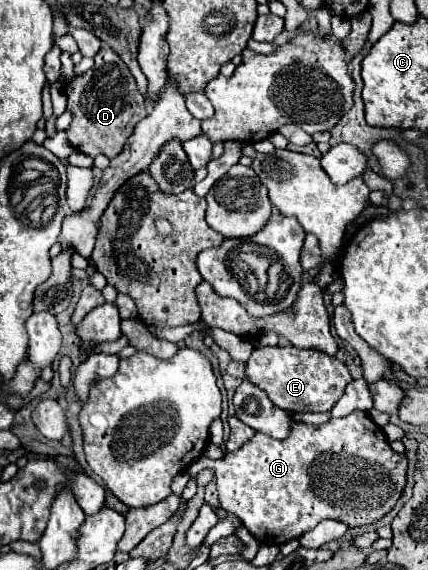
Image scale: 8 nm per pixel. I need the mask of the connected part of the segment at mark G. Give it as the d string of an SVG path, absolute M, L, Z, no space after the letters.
M353 411L341 419L331 417L323 425L293 421L287 439L273 439L265 433L255 433L237 451L227 451L223 459L213 460L201 455L187 472L195 478L208 467L215 471L221 507L227 513L233 513L257 541L283 545L307 533L325 519L337 519L349 527L361 527L379 521L393 509L403 493L407 459L389 447L383 429L377 427L365 411Z

